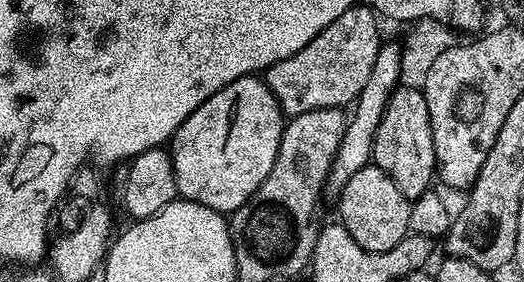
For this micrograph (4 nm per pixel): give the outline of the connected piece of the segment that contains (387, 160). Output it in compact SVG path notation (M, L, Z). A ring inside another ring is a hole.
M399 86L394 89L376 130L372 160L376 167L388 174L388 178L392 178L392 182L396 182L400 194L410 200L431 191L430 179L433 181L436 176L434 135L428 114L428 102L417 87Z

